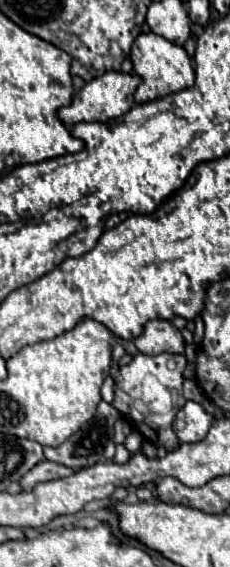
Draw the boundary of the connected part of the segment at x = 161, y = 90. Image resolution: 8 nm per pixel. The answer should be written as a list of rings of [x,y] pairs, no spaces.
[[[142,33],[138,35],[138,39],[132,43],[132,67],[134,67],[134,75],[138,75],[142,79],[142,83],[138,85],[134,99],[138,105],[154,101],[154,99],[162,99],[166,95],[172,95],[176,91],[182,91],[186,87],[194,85],[194,69],[190,63],[190,57],[186,55],[184,47],[170,43],[168,39],[154,35],[154,33]]]

